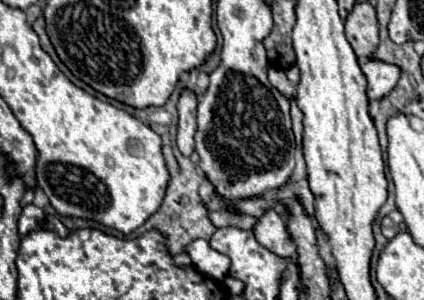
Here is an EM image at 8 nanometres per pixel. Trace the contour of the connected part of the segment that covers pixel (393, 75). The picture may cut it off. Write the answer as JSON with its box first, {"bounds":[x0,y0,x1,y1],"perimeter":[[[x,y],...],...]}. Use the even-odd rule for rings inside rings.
{"bounds":[361,59,401,99],"perimeter":[[[367,59],[367,63],[361,65],[365,79],[367,79],[367,97],[369,99],[381,99],[389,95],[389,91],[397,85],[401,77],[401,67],[393,63],[385,63],[381,59]]]}

